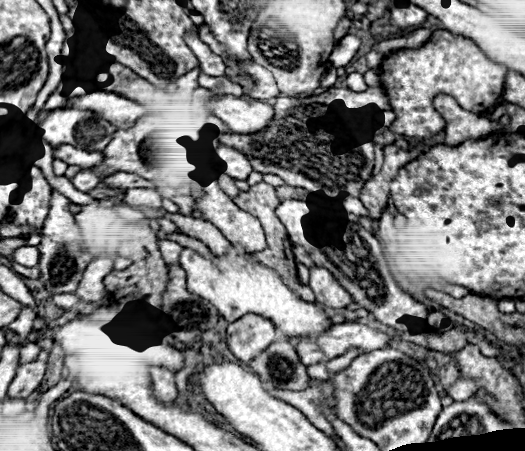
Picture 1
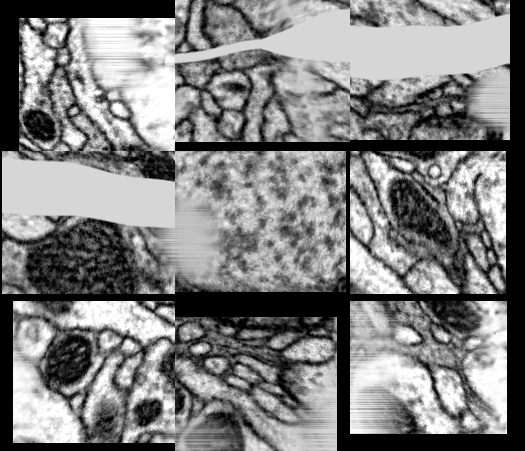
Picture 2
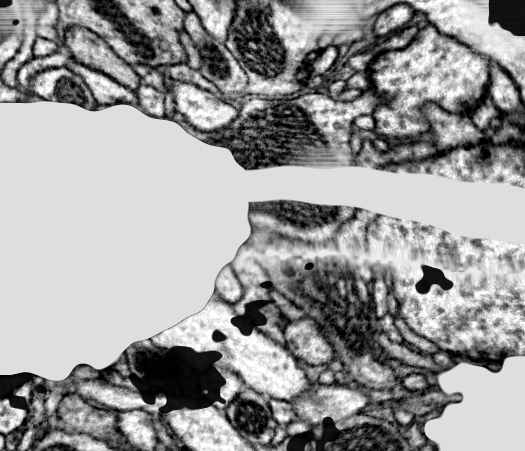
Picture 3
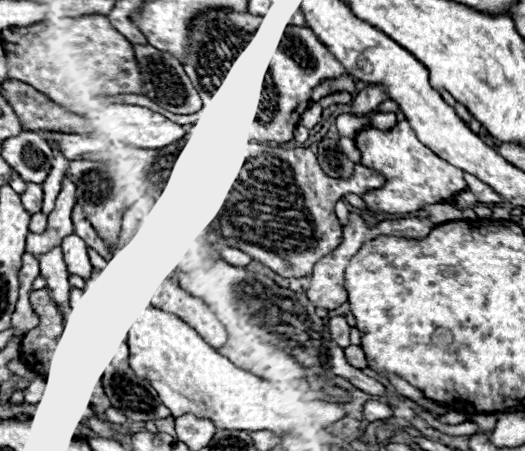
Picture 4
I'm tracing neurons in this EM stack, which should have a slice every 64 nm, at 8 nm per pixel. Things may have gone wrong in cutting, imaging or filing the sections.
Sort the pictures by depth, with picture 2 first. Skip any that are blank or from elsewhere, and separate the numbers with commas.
2, 4, 3, 1

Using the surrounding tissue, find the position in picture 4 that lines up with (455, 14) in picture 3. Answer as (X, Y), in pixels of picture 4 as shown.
(434, 115)

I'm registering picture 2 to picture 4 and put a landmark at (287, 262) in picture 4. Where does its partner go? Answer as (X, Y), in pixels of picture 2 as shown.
(433, 169)

